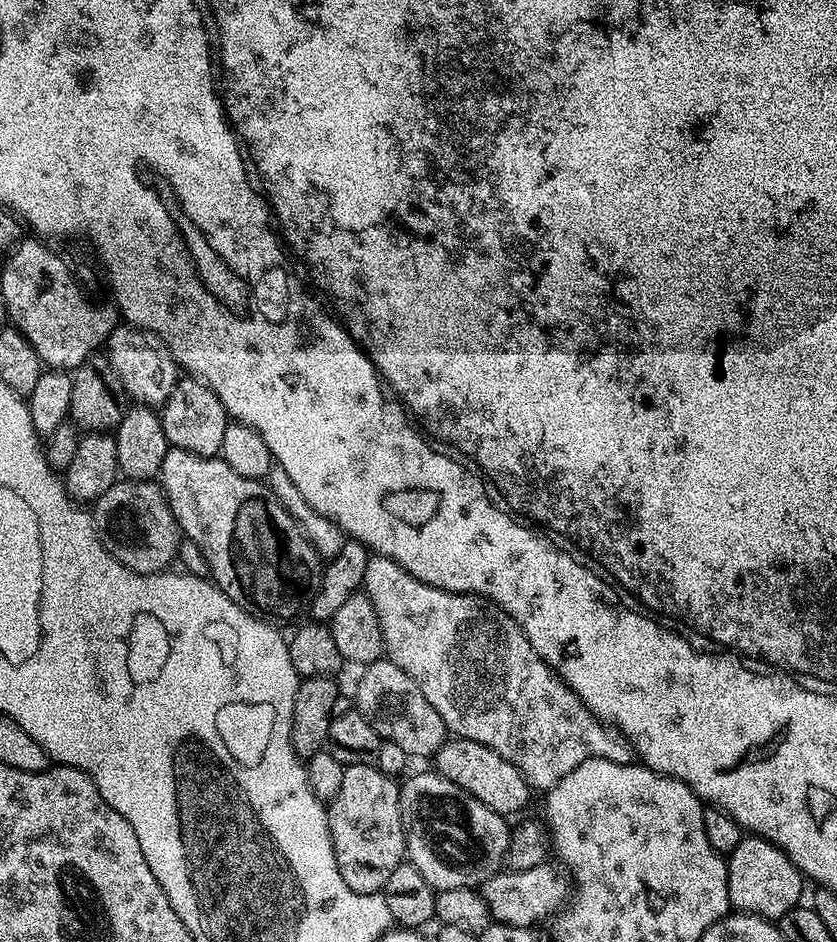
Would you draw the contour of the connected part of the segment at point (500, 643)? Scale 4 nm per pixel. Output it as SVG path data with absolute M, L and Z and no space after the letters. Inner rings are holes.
M375 554L368 557L366 578L362 590L368 595L370 602L374 602L374 610L380 619L380 629L382 630L387 659L395 662L402 670L406 670L406 674L410 674L410 678L414 678L414 682L422 690L422 694L426 694L426 702L430 702L430 706L434 706L434 710L438 710L438 714L444 725L447 726L449 733L462 740L482 742L482 746L490 746L490 750L494 750L494 754L502 754L502 758L506 758L506 762L516 766L523 774L529 789L555 788L558 782L562 782L562 778L566 778L566 774L570 774L570 770L574 770L574 766L582 766L582 762L586 762L590 758L606 758L610 762L618 762L619 764L633 763L632 745L617 735L611 727L606 726L604 721L600 720L584 705L582 698L578 698L578 694L574 694L574 690L570 690L570 686L566 686L566 682L560 679L553 672L551 666L536 653L534 646L530 646L530 642L518 626L518 622L514 618L510 618L510 614L506 614L503 608L493 604L491 600L487 600L484 596L447 592L441 588L435 588L411 576L405 568L398 566L398 562Z

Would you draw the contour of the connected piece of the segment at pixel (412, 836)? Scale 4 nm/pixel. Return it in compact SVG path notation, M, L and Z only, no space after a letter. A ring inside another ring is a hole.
M414 772L400 784L407 863L412 864L437 892L484 884L495 872L501 871L505 863L509 821L439 772Z

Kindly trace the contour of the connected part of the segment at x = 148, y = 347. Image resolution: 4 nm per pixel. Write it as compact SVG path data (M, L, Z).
M127 322L117 323L115 330L108 336L106 355L112 363L115 379L118 384L120 379L125 394L132 402L162 406L168 401L178 379L178 365L172 359L172 353L153 332L144 332Z

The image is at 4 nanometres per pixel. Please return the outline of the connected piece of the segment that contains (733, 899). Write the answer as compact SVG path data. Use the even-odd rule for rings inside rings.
M746 834L742 842L728 857L728 889L730 902L737 913L760 916L764 920L779 922L791 908L801 903L806 877L790 862L790 858L778 846L766 838Z

